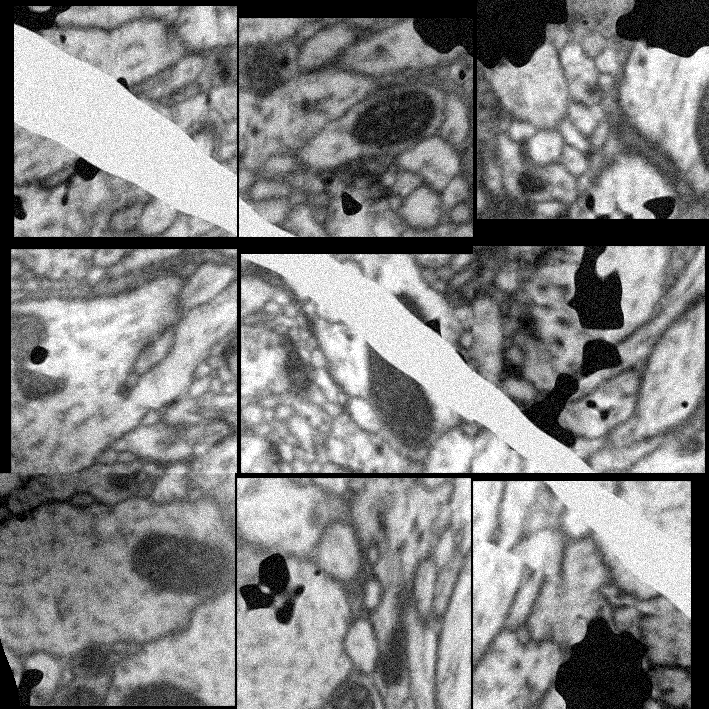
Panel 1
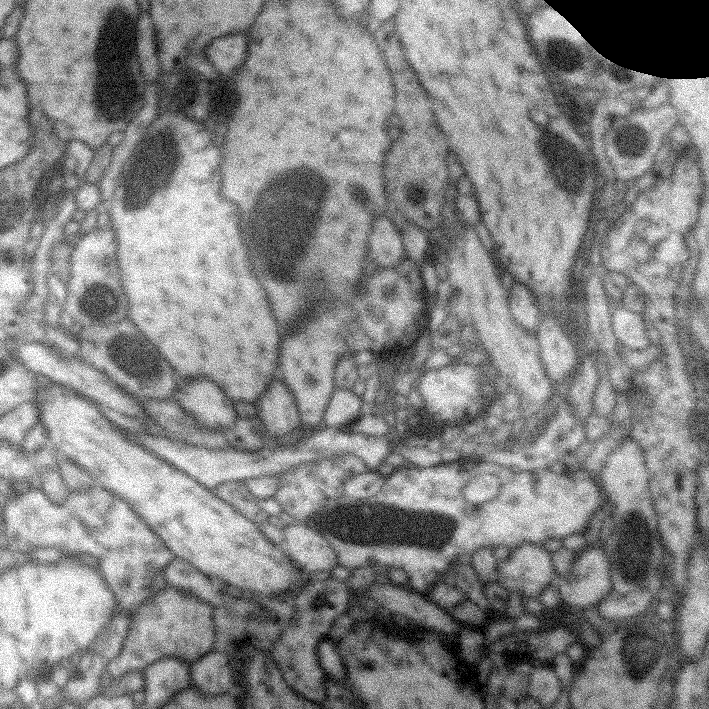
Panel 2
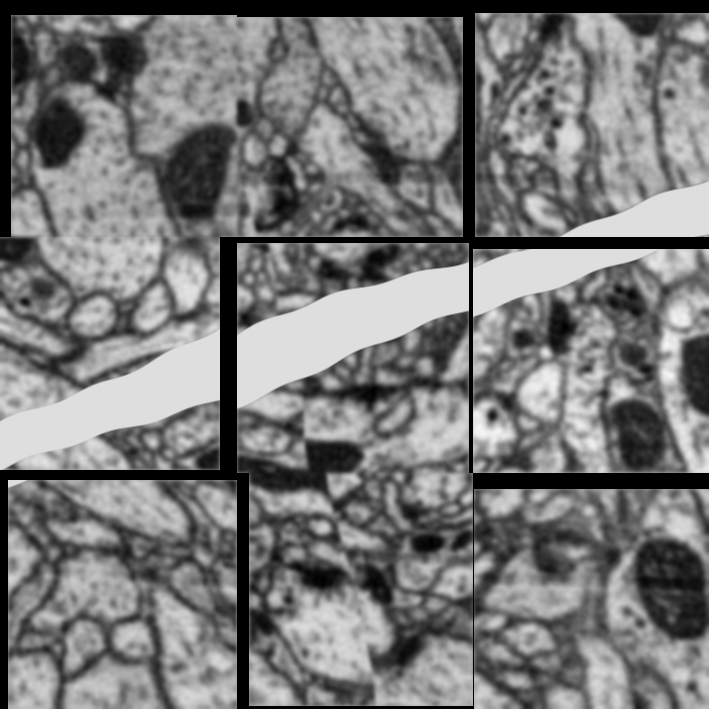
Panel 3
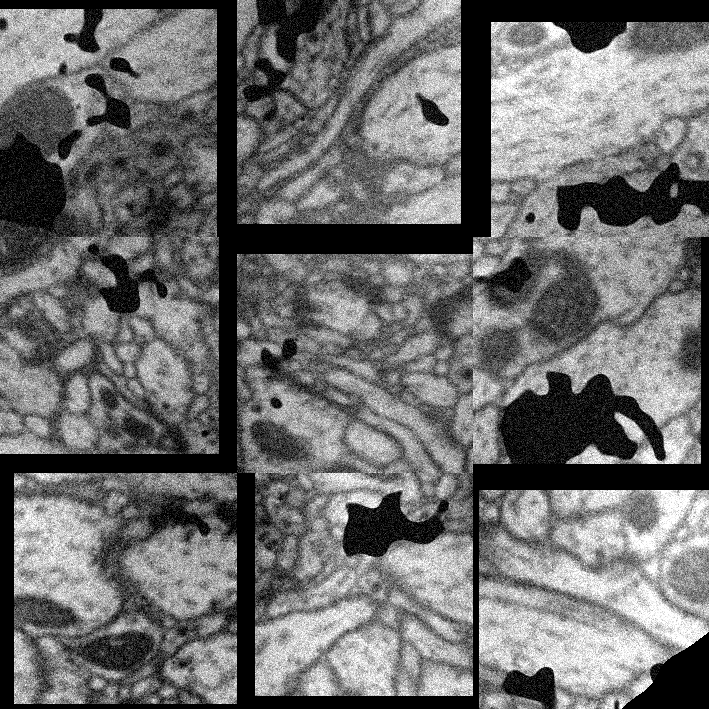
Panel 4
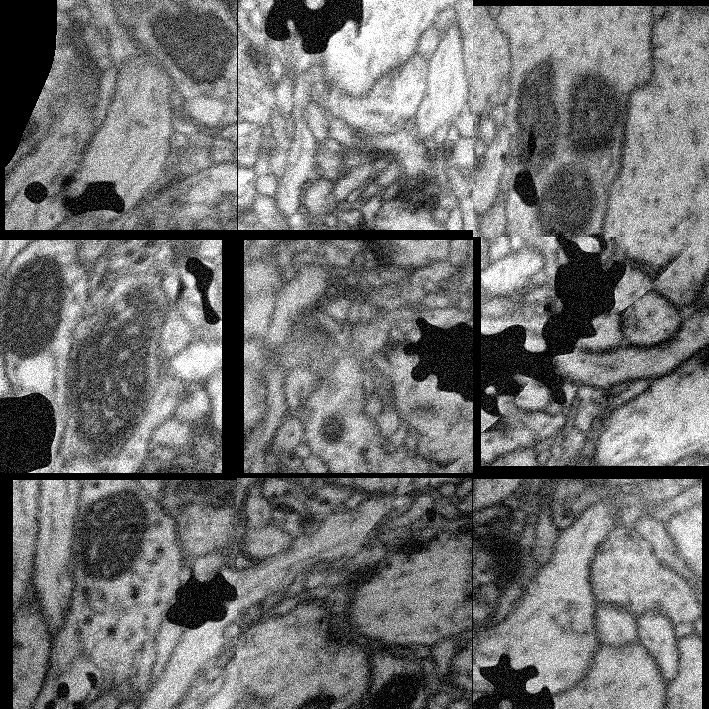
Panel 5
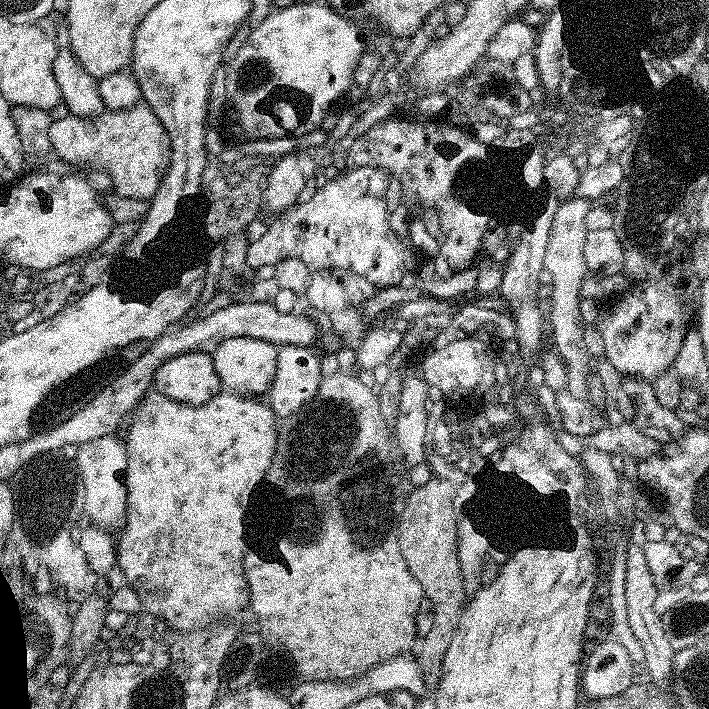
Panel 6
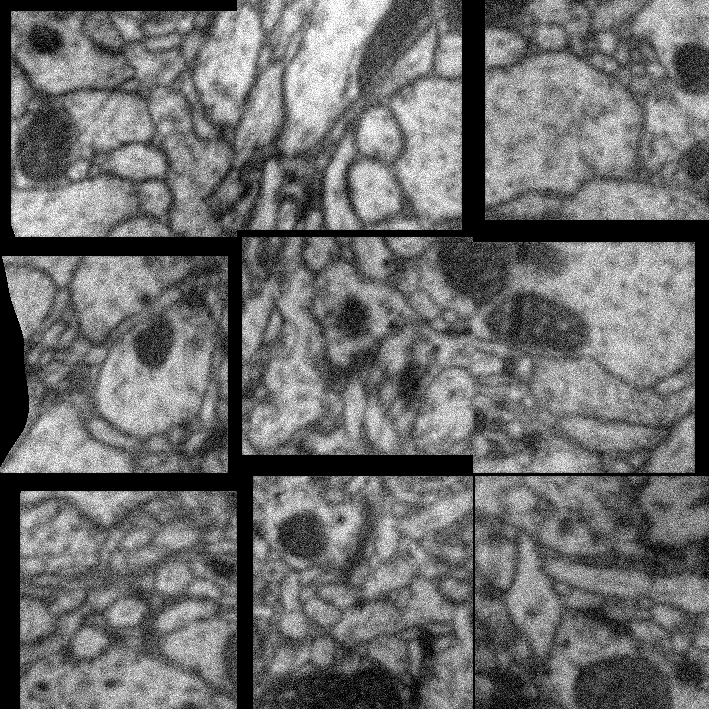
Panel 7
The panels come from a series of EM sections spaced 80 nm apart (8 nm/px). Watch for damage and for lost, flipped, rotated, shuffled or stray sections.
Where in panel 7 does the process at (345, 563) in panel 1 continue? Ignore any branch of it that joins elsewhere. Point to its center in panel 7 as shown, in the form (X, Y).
(374, 193)

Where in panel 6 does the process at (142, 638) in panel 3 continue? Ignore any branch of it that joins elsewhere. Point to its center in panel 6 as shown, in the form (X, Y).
(121, 89)

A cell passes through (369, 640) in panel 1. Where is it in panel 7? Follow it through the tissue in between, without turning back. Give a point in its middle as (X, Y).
(378, 135)

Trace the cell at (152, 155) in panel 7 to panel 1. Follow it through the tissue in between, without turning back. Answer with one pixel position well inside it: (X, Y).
(583, 568)

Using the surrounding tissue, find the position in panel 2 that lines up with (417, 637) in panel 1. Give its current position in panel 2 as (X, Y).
(212, 467)

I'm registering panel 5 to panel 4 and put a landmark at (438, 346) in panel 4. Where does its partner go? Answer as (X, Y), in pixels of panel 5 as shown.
(494, 235)

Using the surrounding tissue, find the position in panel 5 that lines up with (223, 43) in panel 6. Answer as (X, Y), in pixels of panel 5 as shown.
(500, 635)

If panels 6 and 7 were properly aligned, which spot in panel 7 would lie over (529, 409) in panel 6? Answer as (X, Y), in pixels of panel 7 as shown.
(488, 490)

